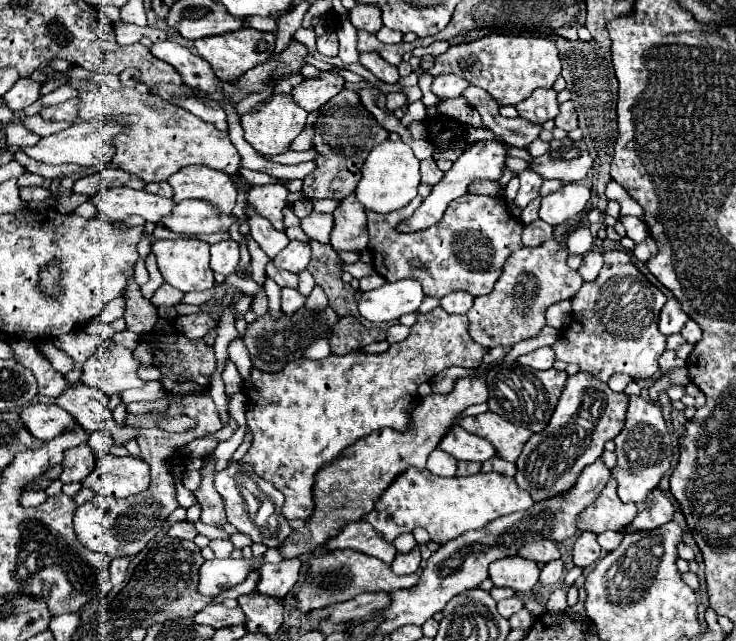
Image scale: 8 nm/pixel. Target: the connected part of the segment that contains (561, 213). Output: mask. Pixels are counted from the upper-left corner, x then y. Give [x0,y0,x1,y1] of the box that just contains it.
[540,184,590,226]

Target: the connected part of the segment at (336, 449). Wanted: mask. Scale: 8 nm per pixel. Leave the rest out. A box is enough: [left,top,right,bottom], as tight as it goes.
[240,306,488,520]

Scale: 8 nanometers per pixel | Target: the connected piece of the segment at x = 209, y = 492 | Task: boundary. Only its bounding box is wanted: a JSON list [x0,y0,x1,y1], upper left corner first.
[194,452,226,526]

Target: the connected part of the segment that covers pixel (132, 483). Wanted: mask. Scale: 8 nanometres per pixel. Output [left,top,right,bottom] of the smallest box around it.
[82,456,150,498]

